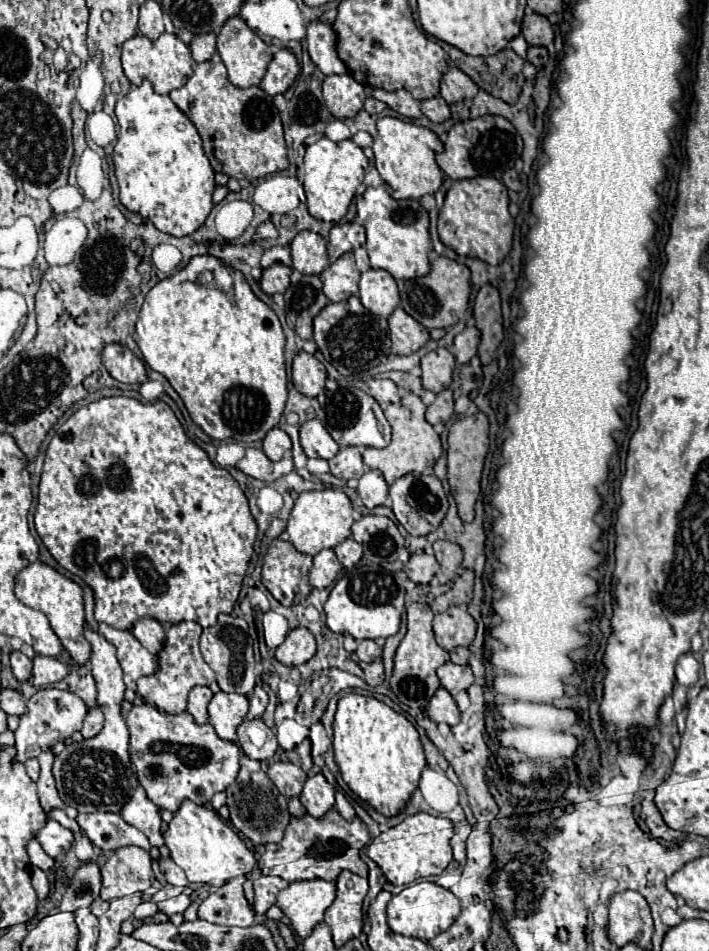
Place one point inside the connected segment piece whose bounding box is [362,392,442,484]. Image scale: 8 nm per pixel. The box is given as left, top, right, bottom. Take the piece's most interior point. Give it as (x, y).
(415, 446)

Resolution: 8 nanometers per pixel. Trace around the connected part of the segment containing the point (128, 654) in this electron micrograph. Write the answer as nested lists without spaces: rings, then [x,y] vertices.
[[[98,624],[98,632],[116,646],[116,658],[124,670],[124,682],[128,690],[136,688],[140,676],[150,676],[158,670],[158,660],[150,654],[130,630],[118,630],[108,624]]]

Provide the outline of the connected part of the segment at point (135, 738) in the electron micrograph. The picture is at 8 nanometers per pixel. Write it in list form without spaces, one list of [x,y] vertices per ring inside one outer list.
[[[150,704],[132,706],[126,718],[130,730],[130,760],[136,768],[136,776],[140,786],[146,790],[146,796],[160,808],[176,812],[184,800],[192,800],[194,804],[206,806],[216,792],[224,792],[238,774],[238,760],[240,760],[240,746],[230,740],[218,738],[212,724],[196,724],[188,712],[180,714],[166,714],[156,710]]]

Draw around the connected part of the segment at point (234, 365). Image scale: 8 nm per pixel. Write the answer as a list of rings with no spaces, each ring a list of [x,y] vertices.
[[[194,256],[186,268],[182,268],[180,272],[160,280],[144,298],[144,304],[140,308],[140,314],[138,314],[138,322],[135,325],[136,344],[144,356],[144,360],[150,364],[152,370],[160,372],[166,376],[166,380],[172,384],[172,388],[178,392],[178,396],[182,398],[184,406],[188,408],[192,420],[212,438],[212,440],[226,440],[226,438],[234,438],[238,442],[256,442],[256,440],[262,440],[268,430],[272,430],[274,426],[278,426],[280,422],[280,416],[284,412],[284,404],[288,398],[288,375],[286,372],[284,349],[286,344],[286,336],[282,332],[282,324],[276,316],[276,312],[266,306],[262,300],[258,300],[254,296],[254,292],[250,290],[248,282],[244,280],[242,272],[240,270],[234,270],[230,268],[228,264],[224,264],[220,258],[214,258],[214,256]]]

